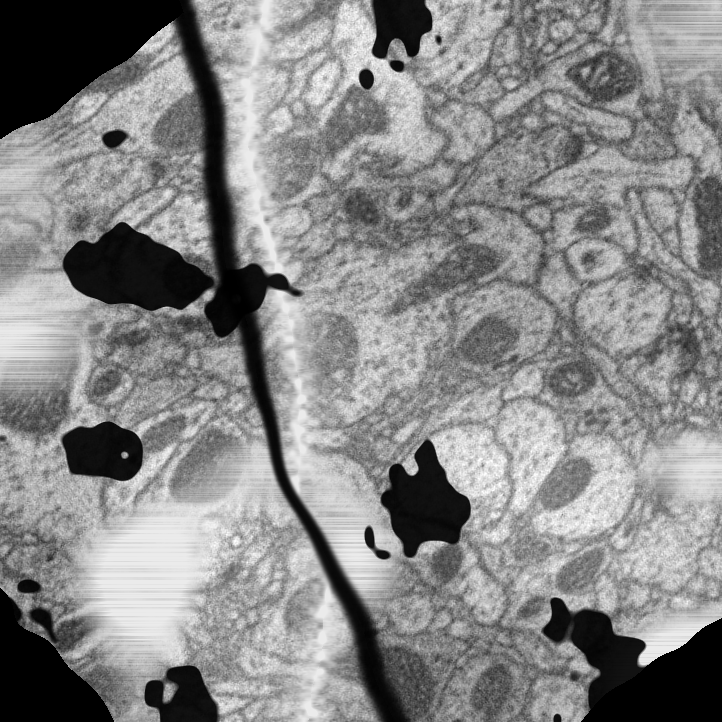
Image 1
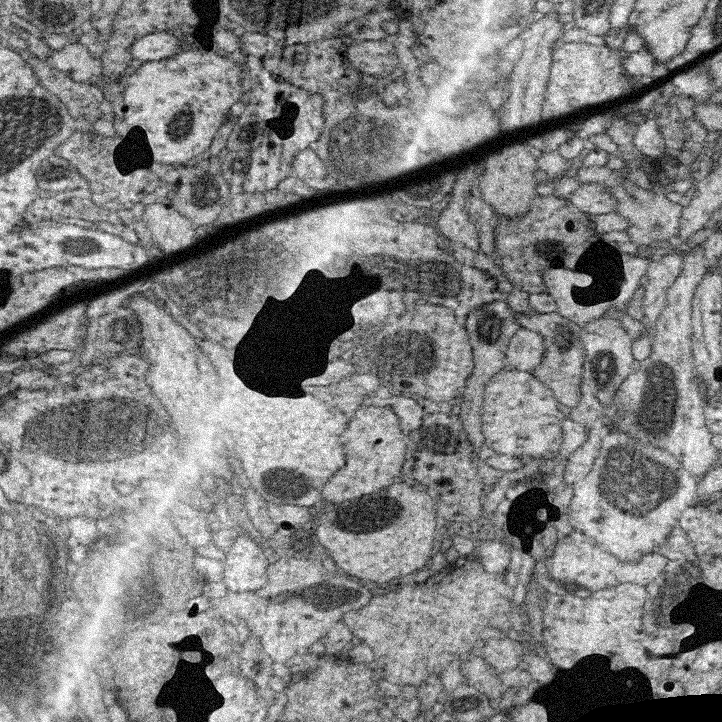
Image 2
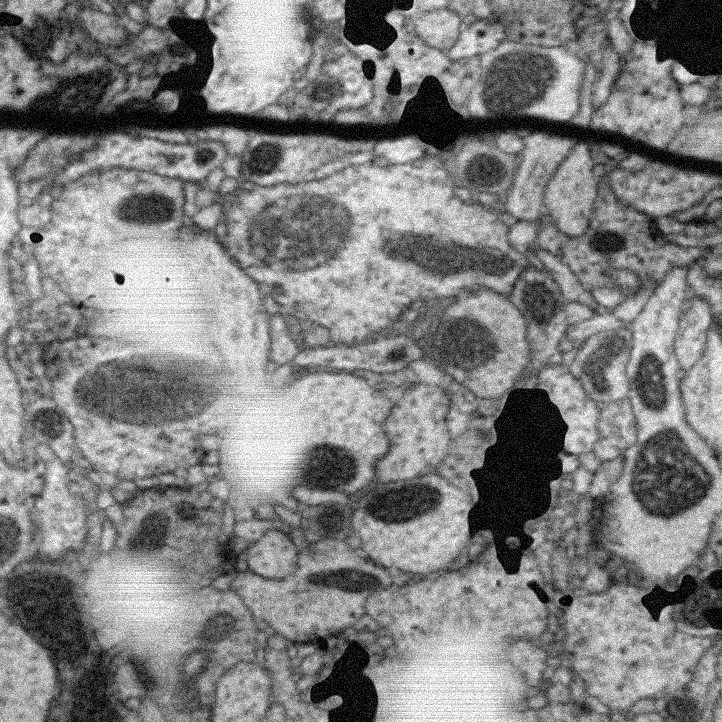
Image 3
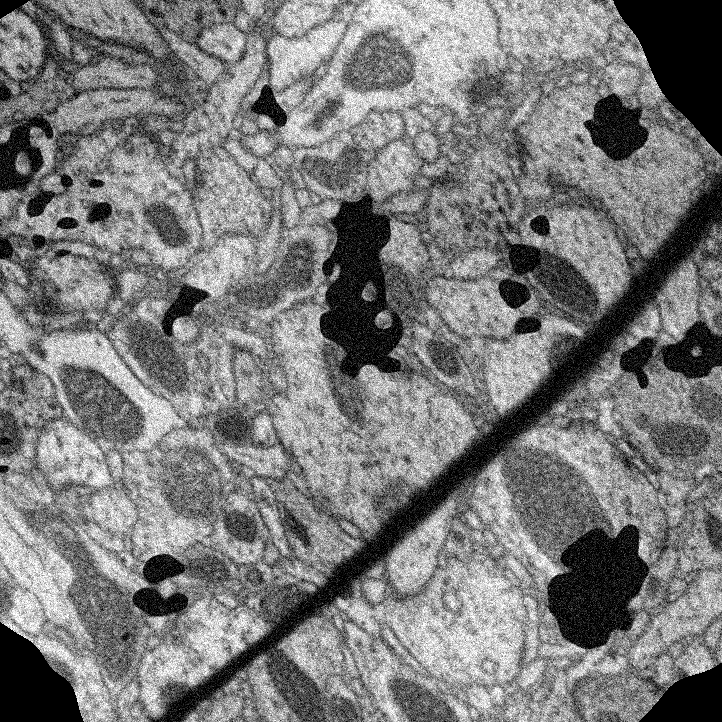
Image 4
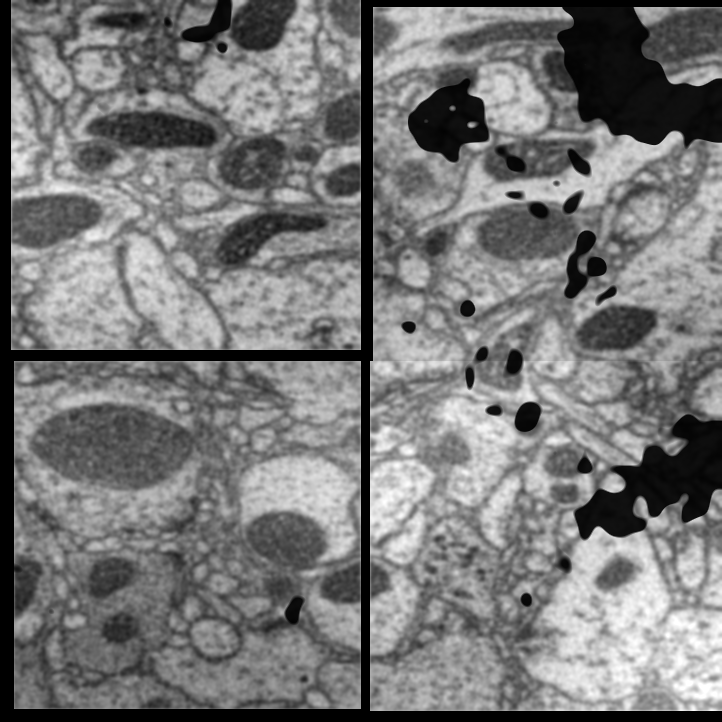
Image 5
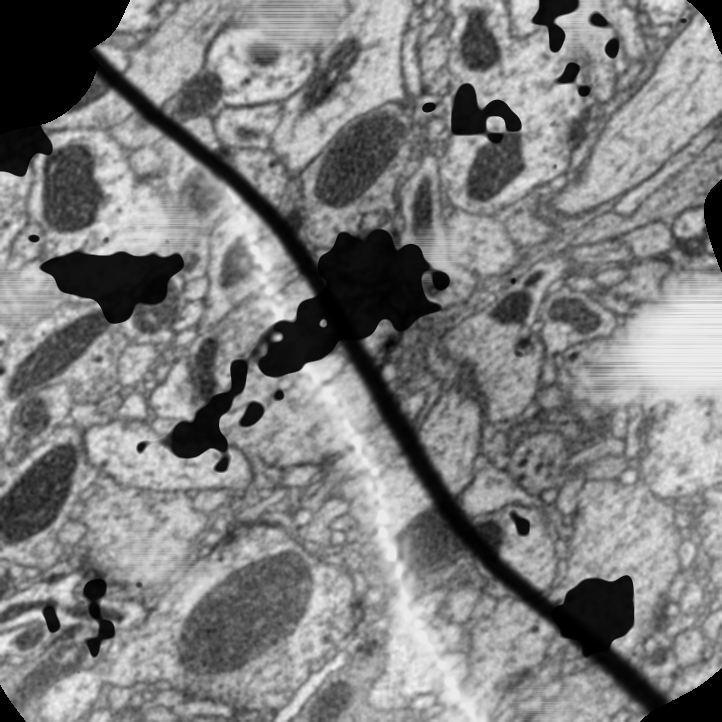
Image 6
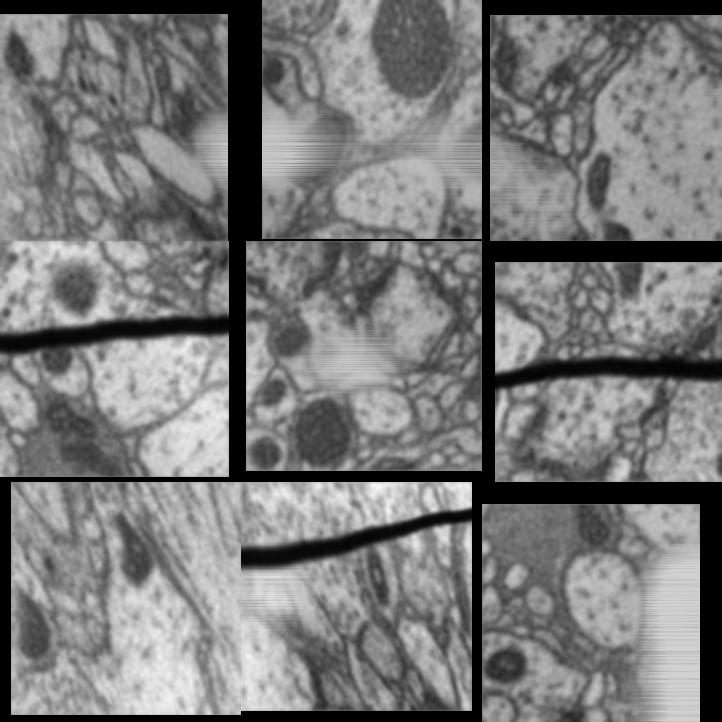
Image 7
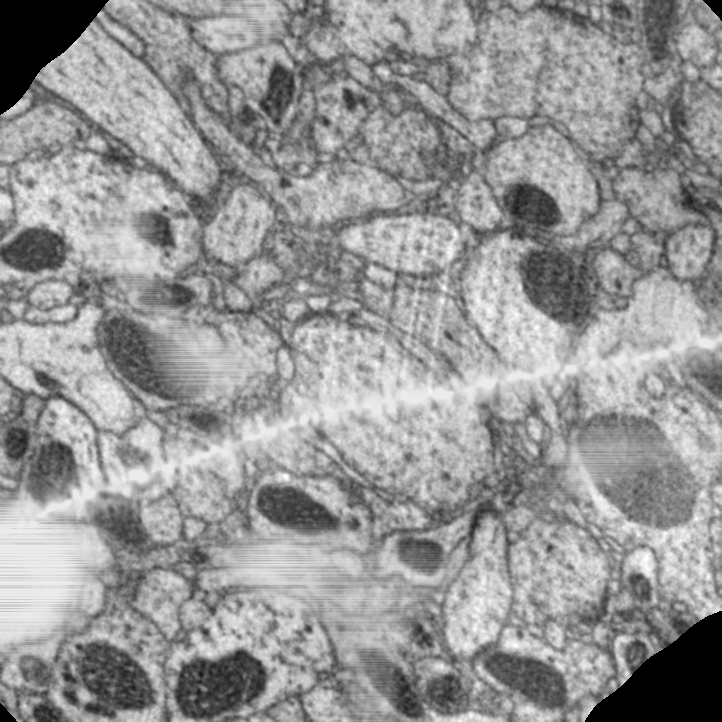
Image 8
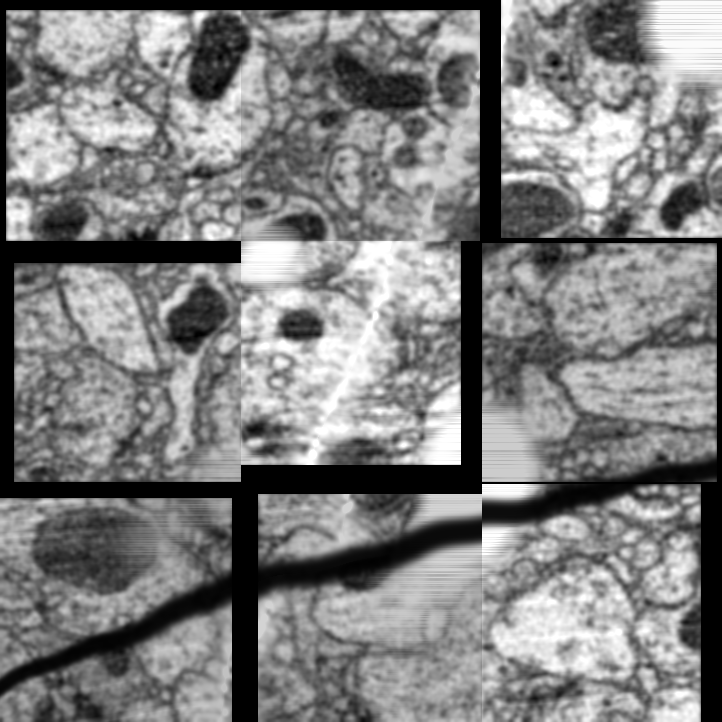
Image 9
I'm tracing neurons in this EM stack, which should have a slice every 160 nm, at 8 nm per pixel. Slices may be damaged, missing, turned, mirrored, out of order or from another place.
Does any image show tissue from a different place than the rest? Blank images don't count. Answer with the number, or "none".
7

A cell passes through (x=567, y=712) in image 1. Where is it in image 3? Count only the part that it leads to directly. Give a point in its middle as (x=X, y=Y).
(x=242, y=698)

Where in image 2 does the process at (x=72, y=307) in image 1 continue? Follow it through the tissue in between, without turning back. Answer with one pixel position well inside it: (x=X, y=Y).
(x=76, y=62)

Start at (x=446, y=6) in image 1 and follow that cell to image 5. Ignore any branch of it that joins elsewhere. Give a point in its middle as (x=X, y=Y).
(x=646, y=211)

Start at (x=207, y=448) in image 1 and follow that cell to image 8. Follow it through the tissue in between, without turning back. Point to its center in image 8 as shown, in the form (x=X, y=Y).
(x=556, y=568)

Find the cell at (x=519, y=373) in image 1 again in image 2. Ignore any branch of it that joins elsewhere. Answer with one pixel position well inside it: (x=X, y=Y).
(x=412, y=415)

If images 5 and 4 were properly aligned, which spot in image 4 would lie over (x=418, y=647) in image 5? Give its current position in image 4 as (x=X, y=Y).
(x=577, y=188)

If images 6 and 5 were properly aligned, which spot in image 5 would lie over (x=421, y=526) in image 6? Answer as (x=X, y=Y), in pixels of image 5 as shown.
(x=279, y=527)

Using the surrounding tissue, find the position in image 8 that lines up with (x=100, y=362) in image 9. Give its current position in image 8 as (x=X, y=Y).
(x=518, y=597)

